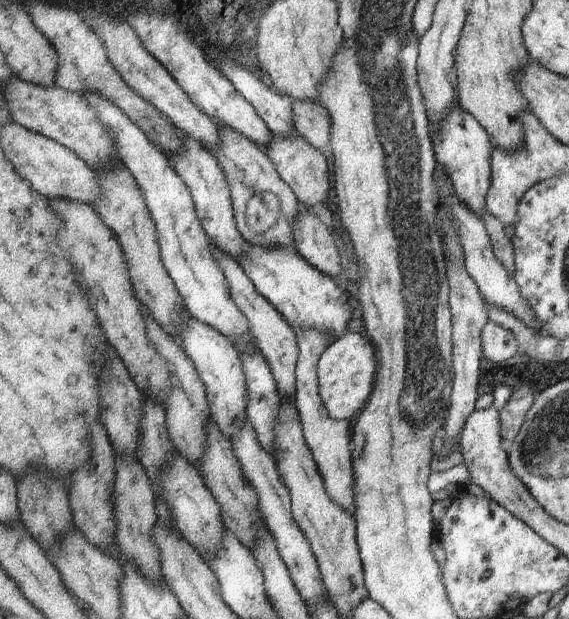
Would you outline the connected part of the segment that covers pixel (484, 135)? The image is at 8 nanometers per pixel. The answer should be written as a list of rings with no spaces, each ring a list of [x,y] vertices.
[[[455,102],[449,115],[441,124],[431,126],[434,133],[435,153],[437,159],[449,171],[454,191],[461,197],[481,219],[488,220],[489,211],[486,202],[488,191],[492,186],[492,153],[494,147],[489,132],[475,119],[475,116]]]

